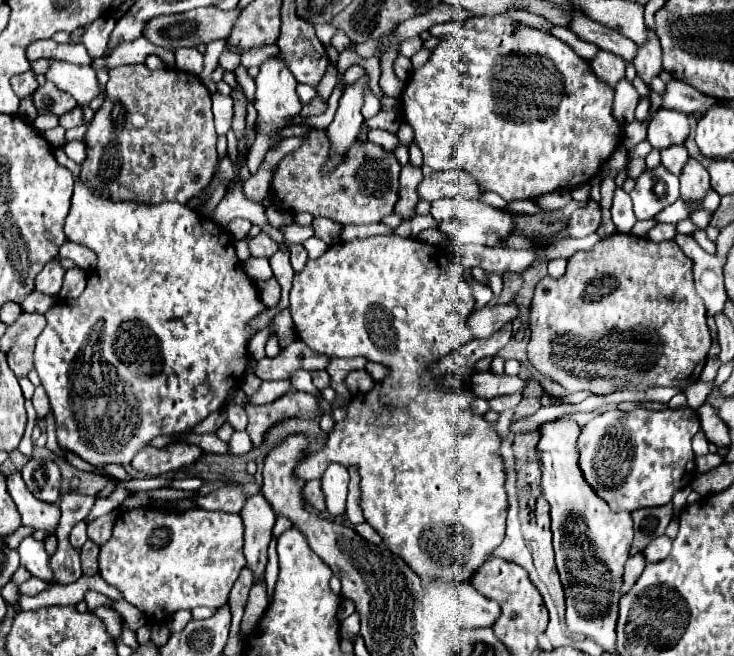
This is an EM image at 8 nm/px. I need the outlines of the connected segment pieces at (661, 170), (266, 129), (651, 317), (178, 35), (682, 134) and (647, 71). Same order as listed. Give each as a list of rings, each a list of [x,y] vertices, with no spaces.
[[[661,165],[655,169],[645,169],[635,179],[635,189],[629,193],[637,219],[651,219],[663,207],[675,203],[679,199],[677,183],[679,179]]]
[[[277,55],[265,59],[255,77],[255,109],[259,133],[271,133],[287,125],[287,121],[301,111],[301,99],[295,93],[297,81]]]
[[[613,233],[591,251],[577,251],[569,257],[563,277],[545,277],[535,287],[529,317],[529,361],[571,393],[591,391],[605,395],[623,389],[647,391],[651,387],[687,389],[699,379],[711,349],[707,309],[695,293],[691,267],[691,259],[675,241],[653,243],[631,233]]]
[[[199,7],[199,9],[187,11],[187,13],[179,13],[179,15],[161,15],[161,17],[153,17],[145,25],[143,35],[153,45],[165,47],[169,51],[175,51],[177,47],[195,47],[197,43],[209,43],[213,39],[229,37],[229,31],[233,29],[237,15],[241,15],[241,9],[223,11],[223,9],[215,9],[215,7]]]
[[[661,107],[647,123],[647,141],[655,149],[681,145],[689,137],[689,121],[681,111]]]
[[[651,29],[647,31],[649,31],[649,41],[645,41],[645,47],[637,47],[633,65],[637,67],[637,75],[643,77],[645,83],[649,85],[651,79],[661,71],[661,45],[657,35]]]

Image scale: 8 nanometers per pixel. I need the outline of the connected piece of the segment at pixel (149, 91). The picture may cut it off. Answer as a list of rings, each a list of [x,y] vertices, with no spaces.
[[[143,63],[123,65],[109,71],[105,95],[105,103],[87,125],[83,137],[87,157],[81,163],[81,183],[95,195],[137,203],[187,203],[211,181],[219,161],[215,147],[217,133],[213,127],[209,89],[197,75],[177,69],[151,71]]]

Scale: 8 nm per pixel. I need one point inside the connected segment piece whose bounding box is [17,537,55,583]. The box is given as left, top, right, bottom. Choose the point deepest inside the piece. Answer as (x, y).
(33, 557)

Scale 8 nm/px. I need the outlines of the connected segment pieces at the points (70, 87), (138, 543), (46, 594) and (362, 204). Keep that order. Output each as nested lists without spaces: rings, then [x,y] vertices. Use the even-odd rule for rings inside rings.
[[[51,61],[45,79],[51,81],[61,91],[75,97],[77,105],[87,105],[99,93],[97,77],[91,65],[73,65],[67,61]]]
[[[135,509],[125,511],[113,527],[111,539],[101,545],[99,553],[99,575],[123,593],[123,599],[141,609],[153,621],[165,621],[173,611],[209,607],[219,609],[227,605],[229,591],[245,567],[243,555],[243,527],[237,513],[207,511],[207,509],[187,509],[187,511],[167,511],[167,509]]]
[[[81,577],[75,583],[69,585],[53,585],[51,589],[35,595],[35,597],[21,597],[19,599],[19,609],[21,611],[29,611],[29,609],[39,609],[45,605],[77,605],[79,601],[83,601],[83,595],[87,589],[99,591],[103,595],[107,595],[109,599],[121,599],[121,595],[115,589],[109,589],[107,583],[99,577]]]
[[[327,129],[307,131],[301,147],[285,155],[273,171],[269,185],[273,189],[273,205],[281,211],[291,211],[293,215],[305,211],[313,217],[329,217],[341,225],[379,223],[381,217],[393,213],[399,197],[401,165],[391,151],[385,151],[371,141],[357,139],[333,171],[325,171],[329,157],[331,143]]]

